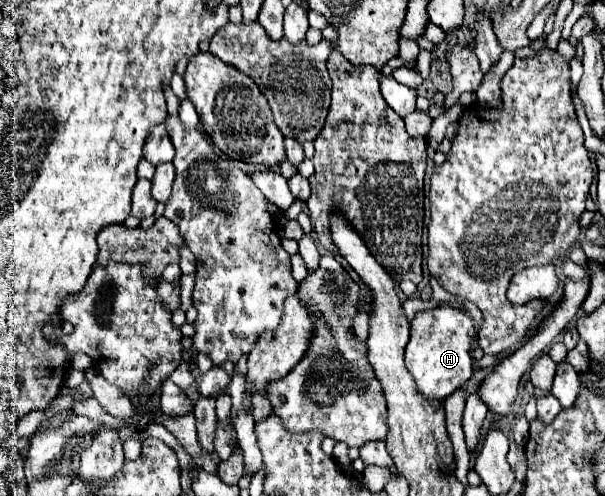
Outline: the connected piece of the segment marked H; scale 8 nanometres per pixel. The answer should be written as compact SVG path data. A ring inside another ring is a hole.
M440 305L436 309L418 311L410 323L410 341L406 345L406 367L410 369L418 389L428 399L444 401L472 377L470 351L476 341L472 317L462 309Z

